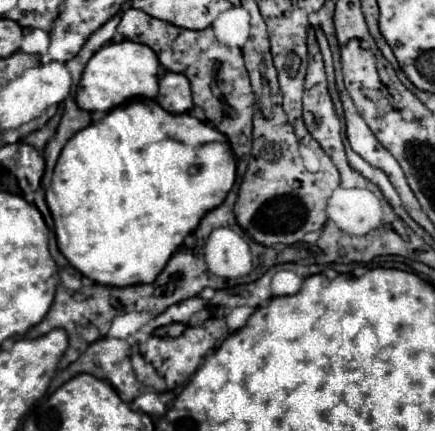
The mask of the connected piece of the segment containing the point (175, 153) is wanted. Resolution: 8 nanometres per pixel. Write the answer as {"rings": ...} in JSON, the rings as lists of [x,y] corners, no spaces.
{"rings":[[[135,100],[135,102],[123,104],[119,108],[113,108],[111,112],[105,114],[103,120],[89,124],[87,128],[83,128],[83,132],[77,132],[65,144],[65,148],[57,160],[51,186],[46,190],[45,198],[53,217],[59,250],[75,270],[79,270],[83,276],[91,278],[97,284],[115,286],[115,288],[125,288],[125,286],[135,286],[135,284],[151,284],[161,274],[161,270],[173,256],[173,252],[183,244],[183,238],[189,236],[197,228],[197,224],[209,210],[217,208],[225,200],[227,192],[235,184],[235,170],[237,170],[235,156],[231,152],[231,144],[229,144],[227,136],[223,136],[211,124],[201,122],[193,114],[189,114],[189,112],[171,114],[171,112],[163,110],[155,100]]]}

